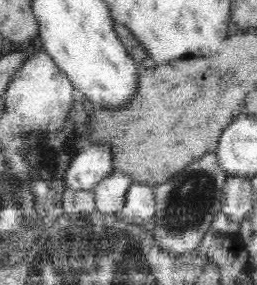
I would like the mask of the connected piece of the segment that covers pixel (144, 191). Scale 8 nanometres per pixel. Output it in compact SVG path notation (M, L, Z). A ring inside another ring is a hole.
M132 181L118 214L131 224L141 225L150 222L154 213L154 191L151 186Z

